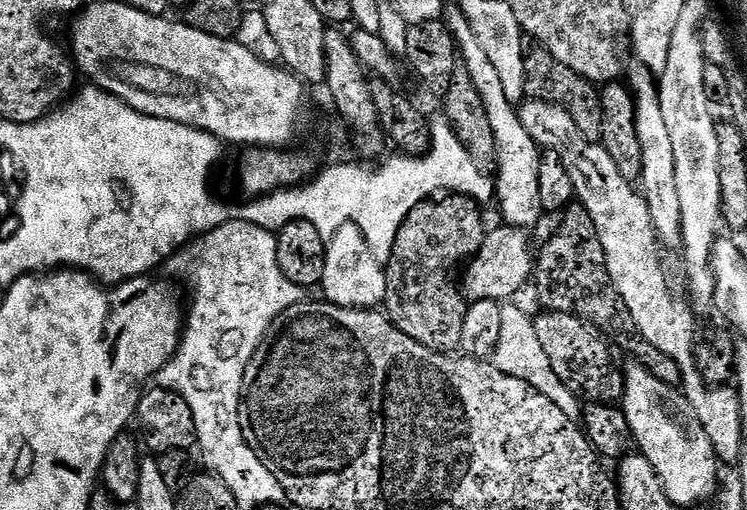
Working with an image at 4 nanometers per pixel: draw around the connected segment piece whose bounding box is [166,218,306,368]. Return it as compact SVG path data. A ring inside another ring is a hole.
M247 218L229 219L227 224L220 224L214 231L193 239L167 261L167 268L170 275L188 280L192 287L192 309L189 307L186 312L186 327L182 333L180 349L174 358L176 368L184 368L184 360L188 360L188 348L196 348L199 352L213 348L252 348L259 353L264 335L271 330L272 323L274 328L280 316L306 296L305 289L290 282L290 278L282 274L278 266L276 236L269 229L254 226Z

